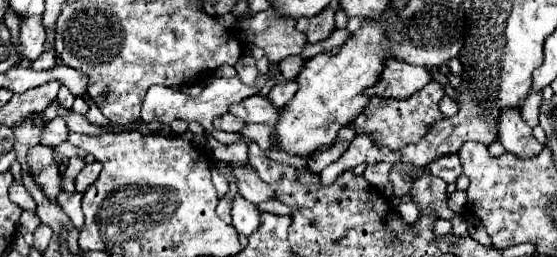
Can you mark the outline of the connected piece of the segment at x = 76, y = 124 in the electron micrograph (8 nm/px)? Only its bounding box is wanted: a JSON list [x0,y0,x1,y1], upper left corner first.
[61,108,105,136]

